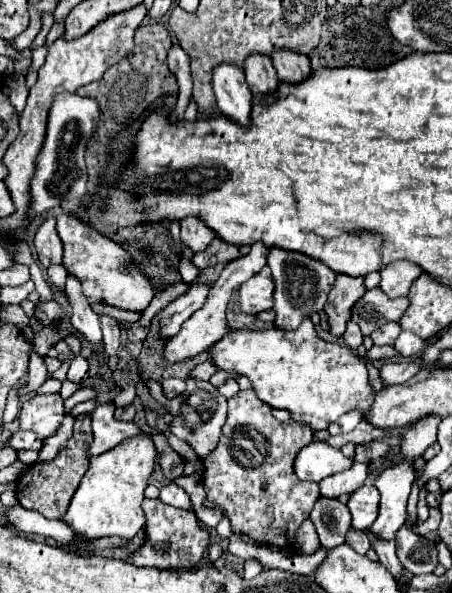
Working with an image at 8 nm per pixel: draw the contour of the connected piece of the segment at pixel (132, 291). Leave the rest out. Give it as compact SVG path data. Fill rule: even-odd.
M63 212L57 216L57 232L65 246L63 264L67 272L79 276L83 284L83 292L91 304L103 302L103 304L109 304L121 310L133 310L133 312L143 312L149 306L149 302L155 296L155 288L141 270L131 266L131 256L123 250L121 244L97 232L93 226L83 222L73 212Z

